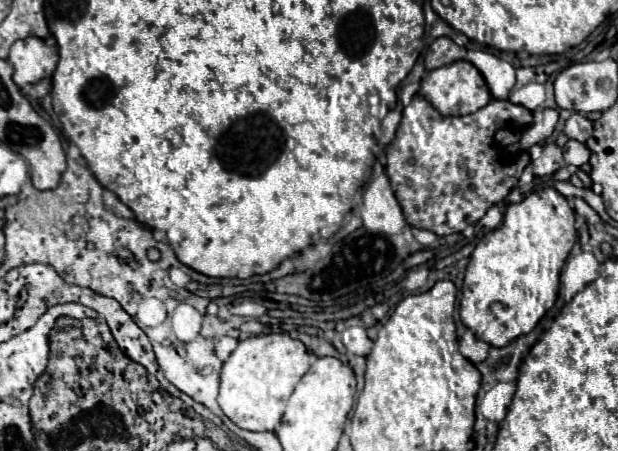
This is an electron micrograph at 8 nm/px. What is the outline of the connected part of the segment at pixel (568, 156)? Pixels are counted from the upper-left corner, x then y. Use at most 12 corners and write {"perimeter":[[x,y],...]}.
{"perimeter":[[568,140],[564,146],[566,164],[582,166],[590,158],[586,144]]}

